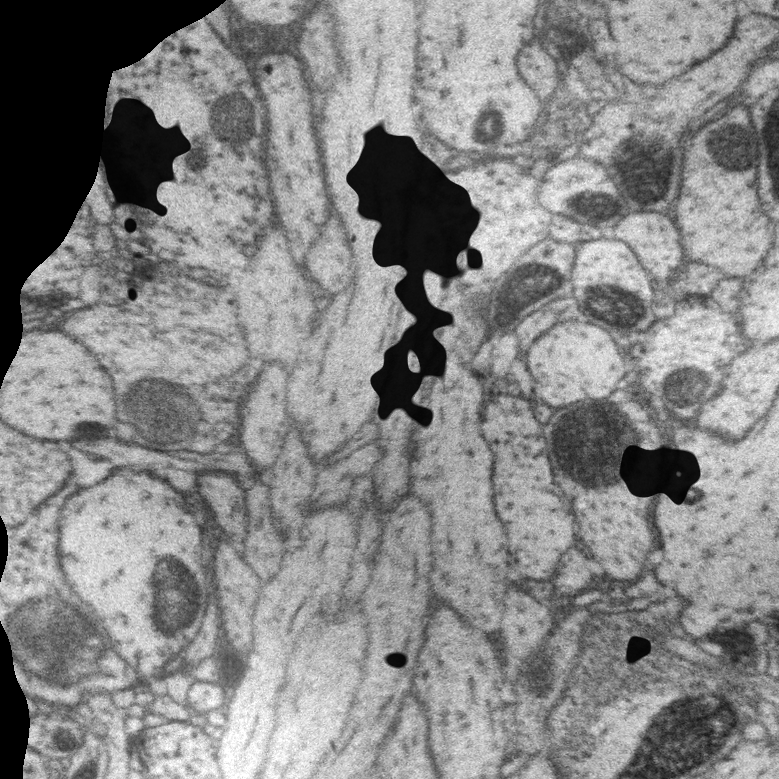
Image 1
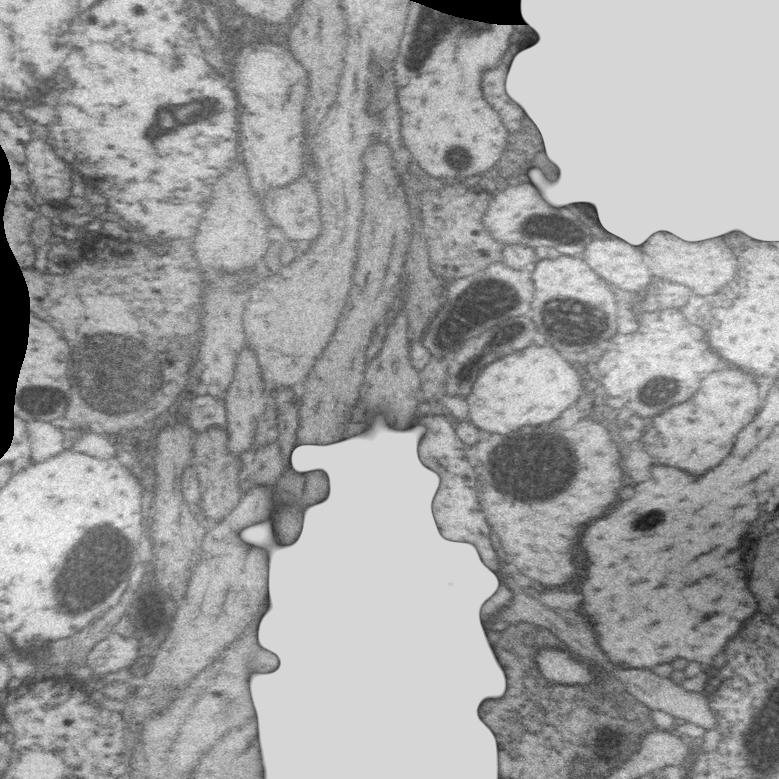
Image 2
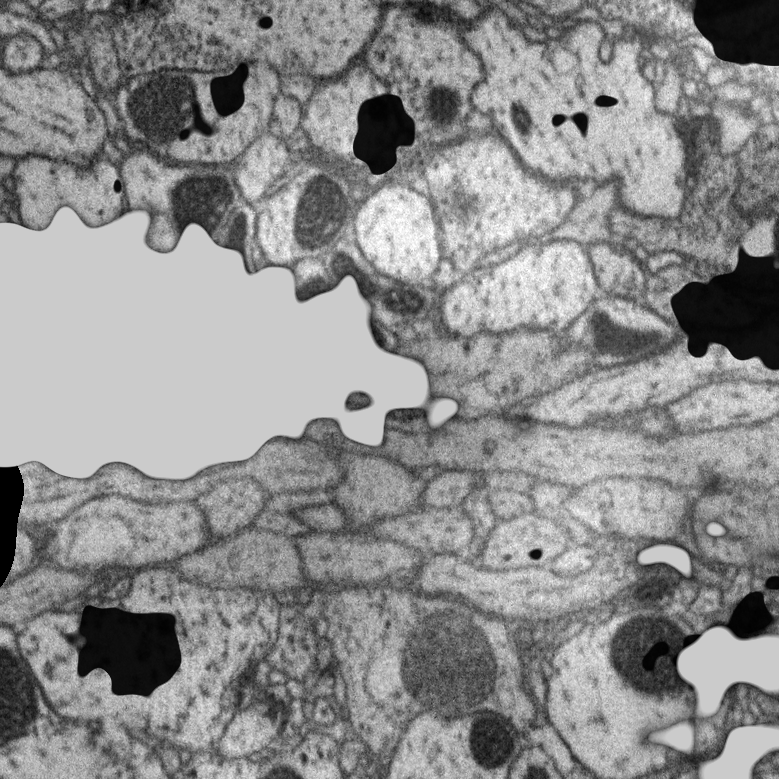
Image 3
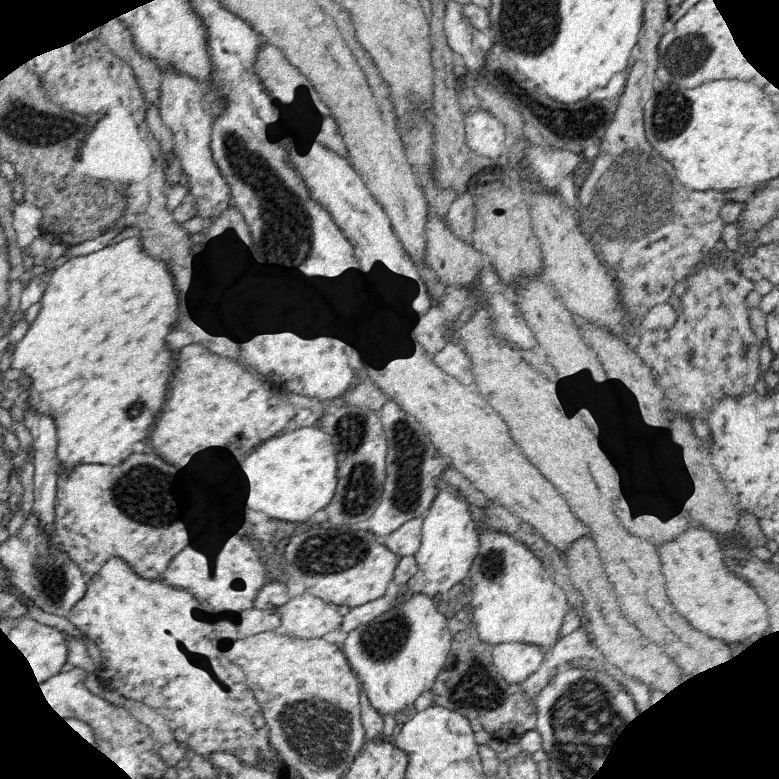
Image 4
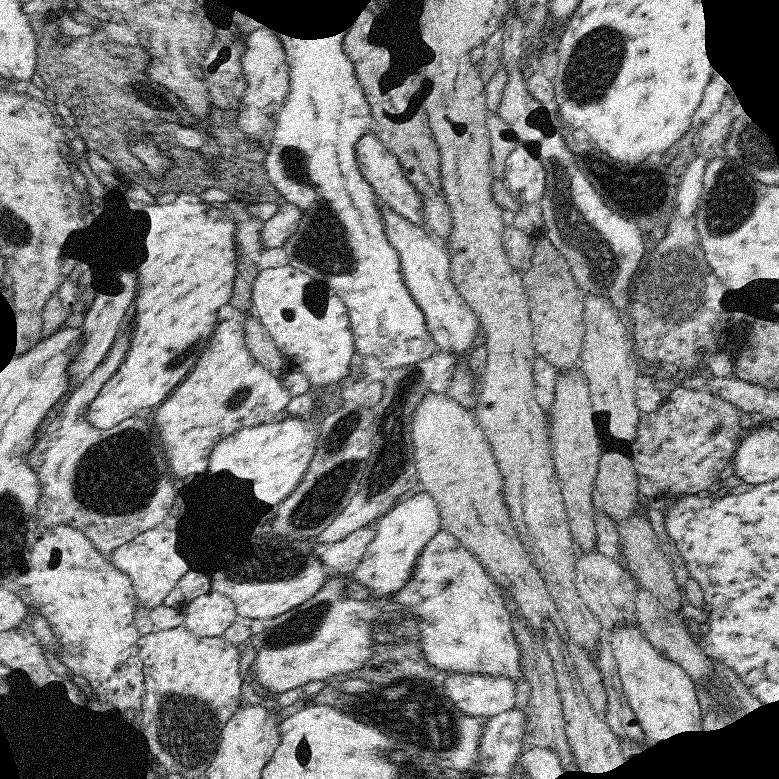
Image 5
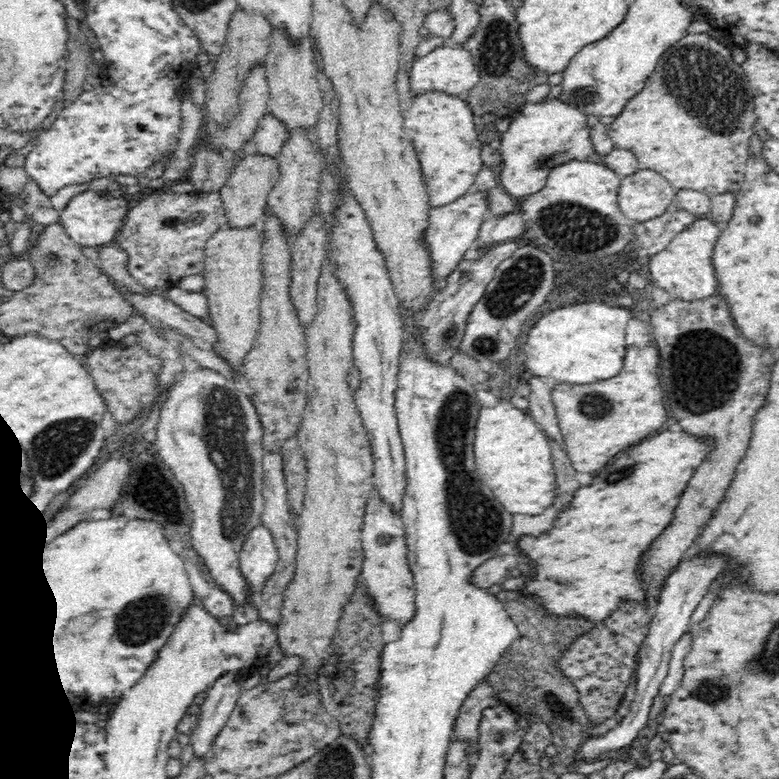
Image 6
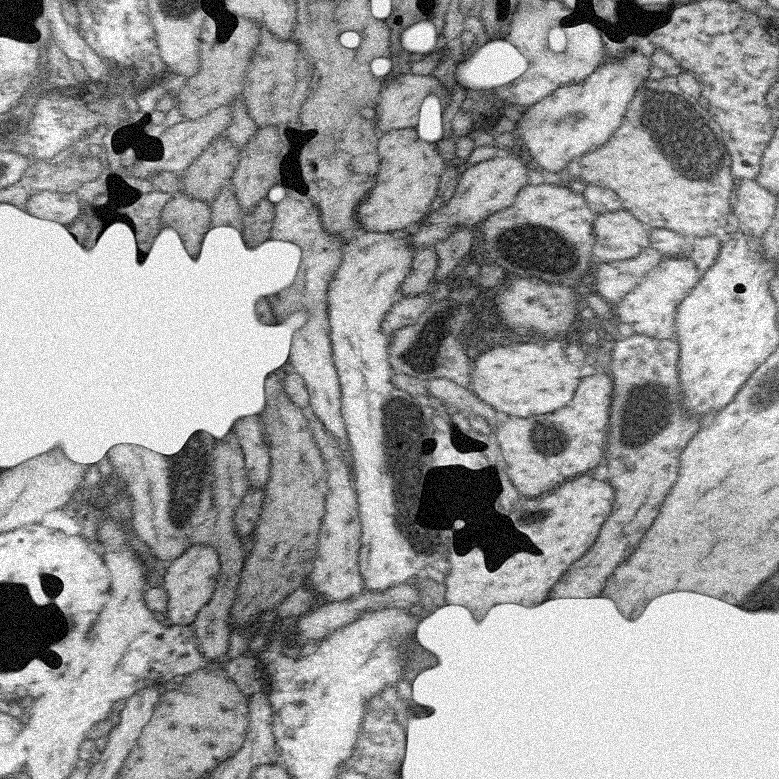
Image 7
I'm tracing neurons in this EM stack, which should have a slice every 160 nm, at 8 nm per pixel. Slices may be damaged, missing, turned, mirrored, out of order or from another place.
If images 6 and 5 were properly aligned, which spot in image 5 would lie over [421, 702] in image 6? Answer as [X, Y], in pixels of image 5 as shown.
[334, 92]

